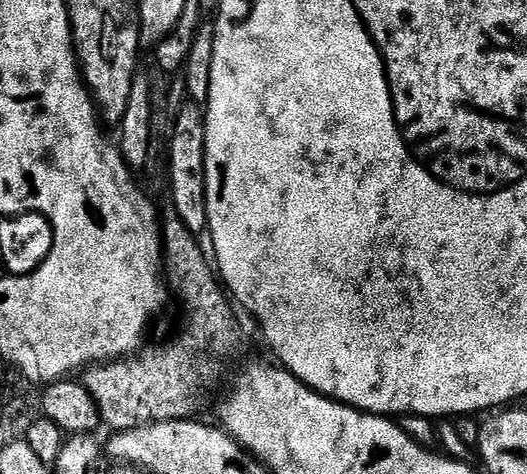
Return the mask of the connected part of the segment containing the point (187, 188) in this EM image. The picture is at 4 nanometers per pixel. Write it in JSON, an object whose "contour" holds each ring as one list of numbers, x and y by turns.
{"contour":[[184,103,175,110,172,138,168,141,168,185,172,188,175,216,192,233,200,235,208,228,208,200,206,199,206,127,205,110,196,103]]}

